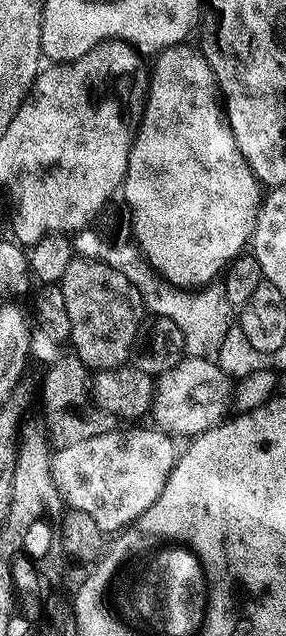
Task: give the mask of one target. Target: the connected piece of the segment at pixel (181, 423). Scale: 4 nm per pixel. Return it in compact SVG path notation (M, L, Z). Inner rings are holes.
M185 357L155 379L155 396L149 412L154 426L179 441L203 435L224 420L223 410L233 397L233 380L214 359Z

